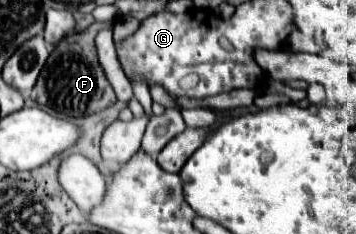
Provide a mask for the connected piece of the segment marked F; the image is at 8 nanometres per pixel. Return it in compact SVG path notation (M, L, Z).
M113 21L93 23L83 31L75 31L75 33L69 33L67 37L63 37L53 47L35 87L31 91L31 99L45 111L63 113L63 115L71 115L71 117L91 115L91 113L97 113L97 111L113 105L117 99L115 99L113 87L111 87L101 63L99 63L97 49L95 49L95 37L97 37L99 29L113 29L113 27L115 27Z

